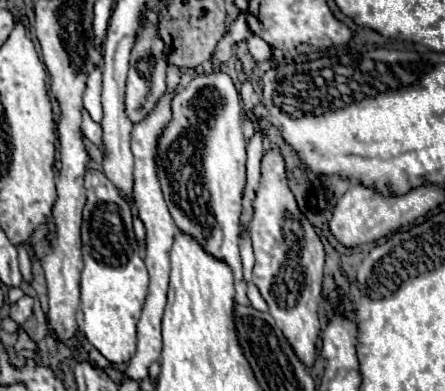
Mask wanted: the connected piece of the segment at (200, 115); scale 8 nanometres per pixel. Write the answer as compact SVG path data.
M204 72L196 76L186 88L178 90L170 106L172 106L172 120L158 136L158 148L156 148L158 180L166 206L178 230L192 236L206 254L230 266L230 270L234 272L234 288L236 288L234 298L238 304L248 304L246 284L242 278L240 250L238 250L238 234L240 234L238 218L242 212L242 192L246 186L246 140L242 134L240 96L230 76L226 76L224 72L216 72L216 74Z

